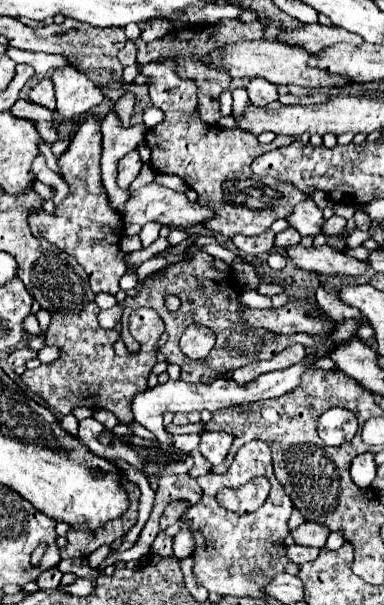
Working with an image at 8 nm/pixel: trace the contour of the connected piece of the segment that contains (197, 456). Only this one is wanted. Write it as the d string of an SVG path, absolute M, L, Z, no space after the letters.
M196 449L194 450L194 454L192 454L194 458L194 466L188 472L194 478L198 478L201 475L210 473L212 470L212 465L200 454L200 452Z

